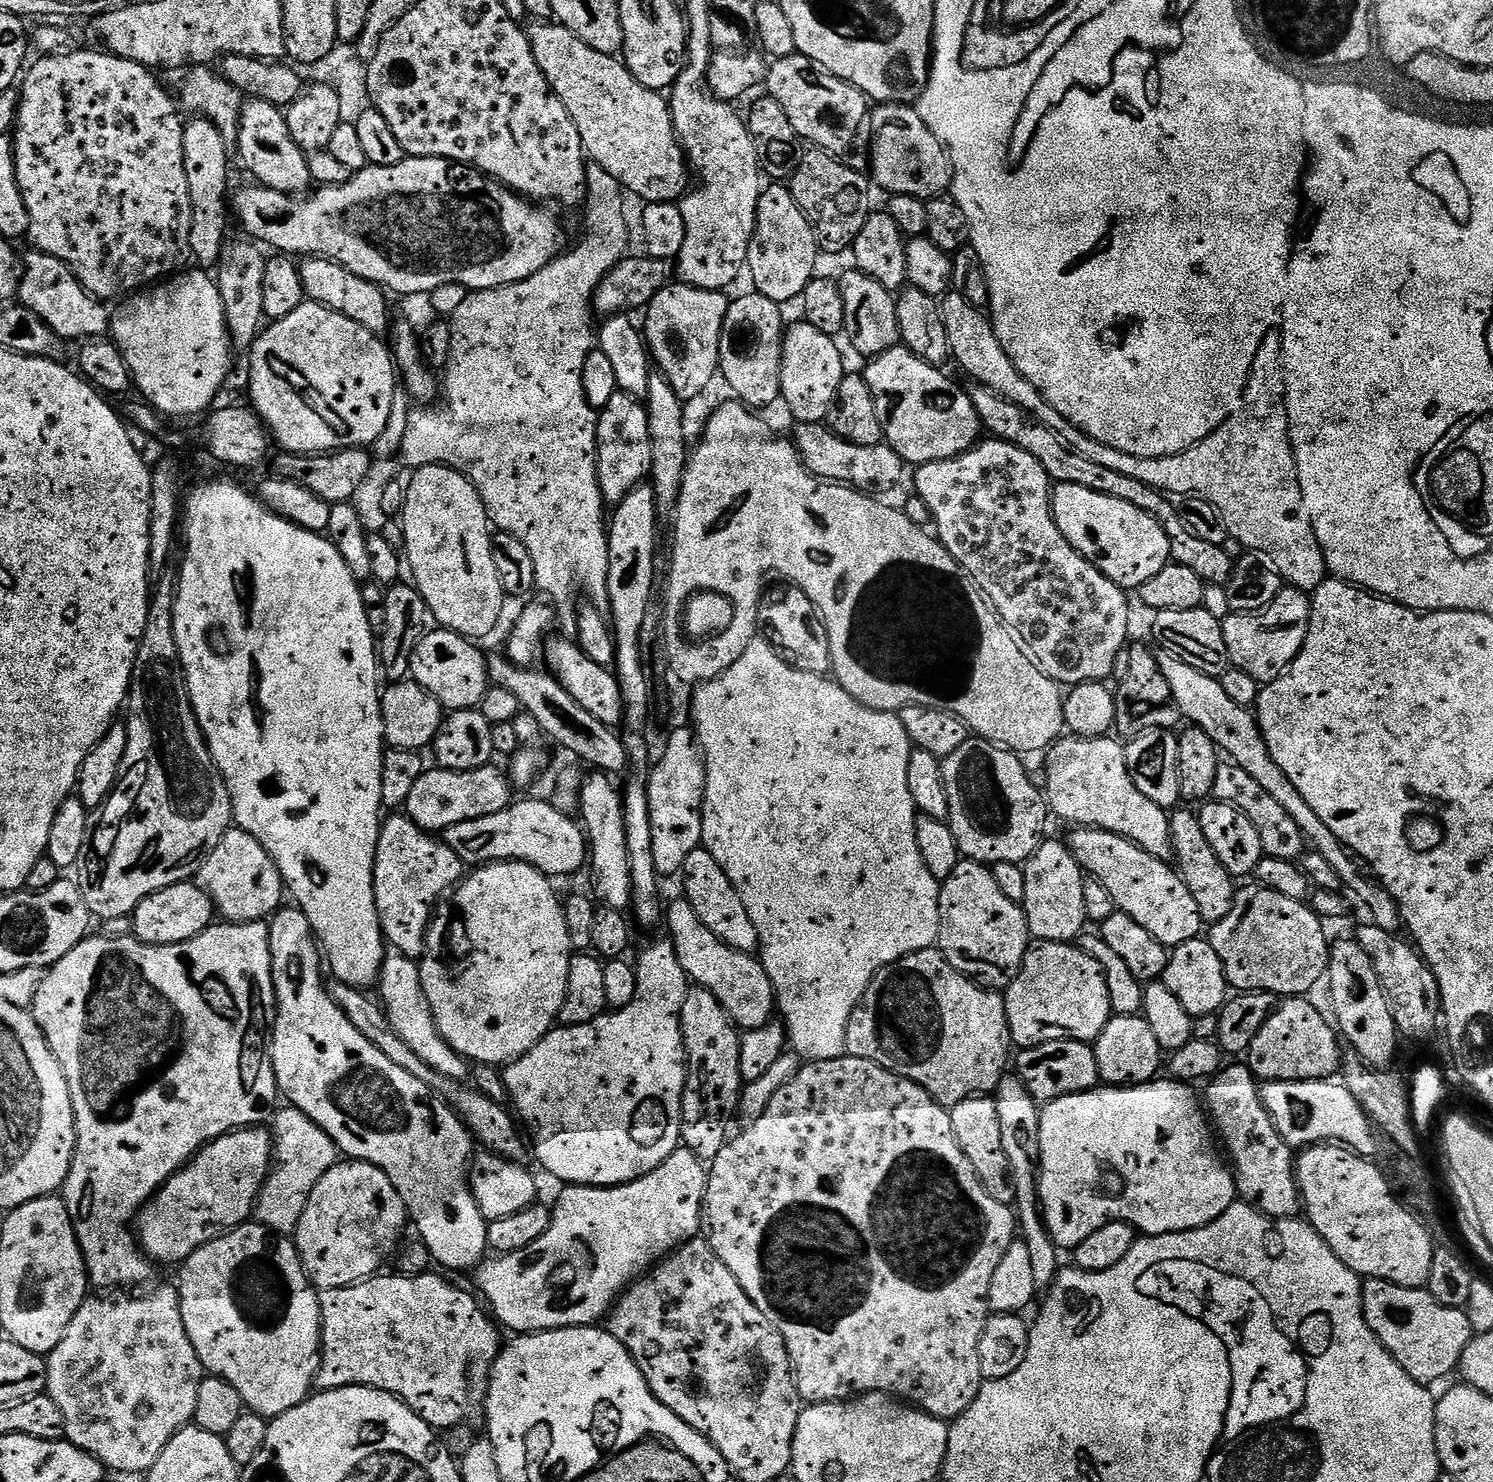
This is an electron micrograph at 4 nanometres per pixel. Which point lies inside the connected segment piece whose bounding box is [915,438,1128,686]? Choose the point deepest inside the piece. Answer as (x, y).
(992, 506)

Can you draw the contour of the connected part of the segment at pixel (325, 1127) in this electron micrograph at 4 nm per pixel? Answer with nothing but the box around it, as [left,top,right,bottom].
[268,906,489,1272]

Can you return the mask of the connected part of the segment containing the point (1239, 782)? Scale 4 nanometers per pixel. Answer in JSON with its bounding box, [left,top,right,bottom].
[1211,763,1306,862]

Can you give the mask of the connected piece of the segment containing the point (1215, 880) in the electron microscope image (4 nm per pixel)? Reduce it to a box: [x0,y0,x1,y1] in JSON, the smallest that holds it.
[1170,807,1238,926]

